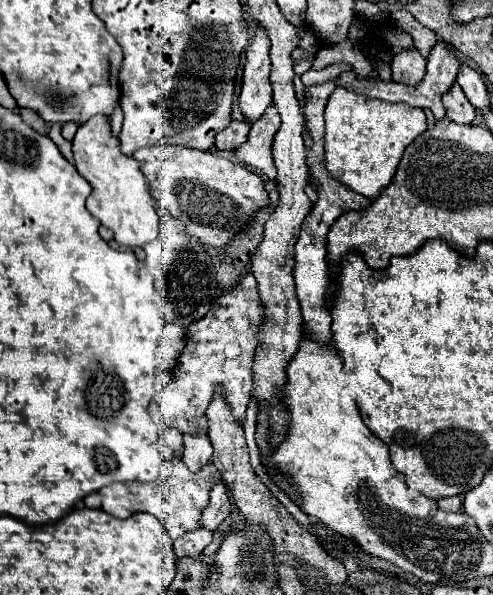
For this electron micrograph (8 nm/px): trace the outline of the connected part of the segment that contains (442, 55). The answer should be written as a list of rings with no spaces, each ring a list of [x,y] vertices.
[[[439,40],[429,58],[427,58],[427,74],[425,78],[417,84],[417,86],[403,86],[403,84],[397,84],[397,82],[383,82],[383,80],[371,80],[371,78],[357,78],[357,74],[353,72],[343,72],[335,84],[337,86],[345,86],[349,90],[355,90],[363,96],[371,96],[371,98],[381,98],[385,102],[405,102],[409,106],[419,106],[419,108],[429,108],[435,116],[435,120],[443,120],[445,118],[445,108],[441,104],[441,96],[453,86],[455,78],[457,78],[457,72],[459,72],[459,60],[455,58],[455,52],[443,42]]]

